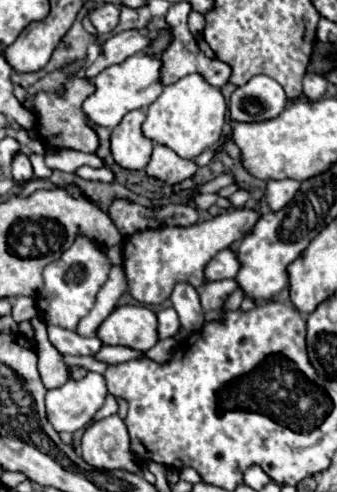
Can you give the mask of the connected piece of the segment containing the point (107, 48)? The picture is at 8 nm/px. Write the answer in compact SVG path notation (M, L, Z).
M127 30L127 32L119 32L119 34L111 36L101 46L101 52L99 52L97 60L85 68L85 78L93 80L107 66L119 64L125 58L129 58L137 52L143 52L147 46L149 46L149 38L141 36L137 30Z

